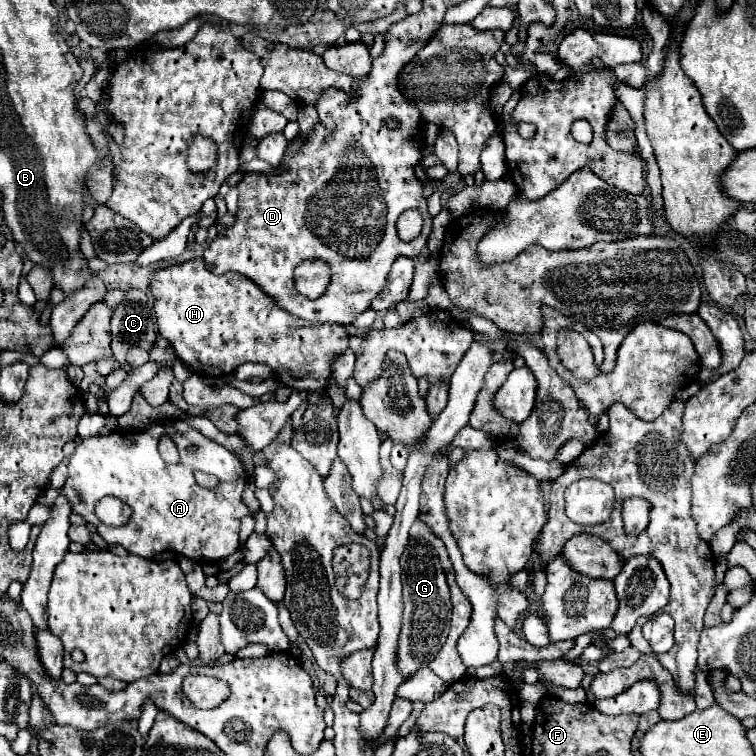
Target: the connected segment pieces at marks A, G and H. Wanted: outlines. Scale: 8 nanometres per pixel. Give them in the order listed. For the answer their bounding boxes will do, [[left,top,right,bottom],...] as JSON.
[[62,419,248,561],[398,539,452,679],[150,259,348,391]]

